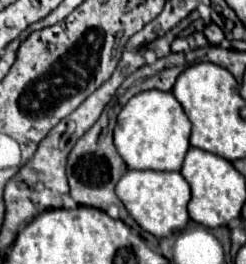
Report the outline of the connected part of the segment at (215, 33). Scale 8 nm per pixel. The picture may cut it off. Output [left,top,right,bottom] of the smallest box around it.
[203,23,225,45]

